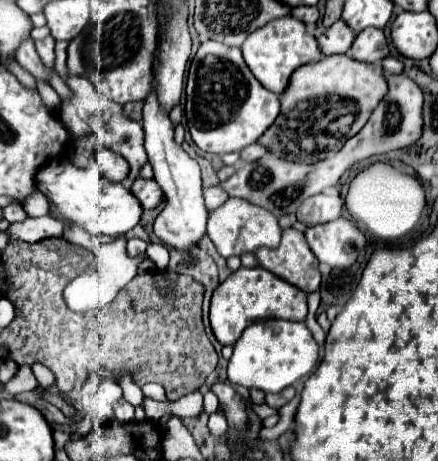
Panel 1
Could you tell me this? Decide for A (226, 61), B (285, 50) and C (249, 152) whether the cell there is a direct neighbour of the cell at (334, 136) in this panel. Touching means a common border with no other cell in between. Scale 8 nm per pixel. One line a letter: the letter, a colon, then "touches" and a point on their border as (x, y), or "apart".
A: touches (275, 119)
B: touches (295, 70)
C: touches (265, 146)

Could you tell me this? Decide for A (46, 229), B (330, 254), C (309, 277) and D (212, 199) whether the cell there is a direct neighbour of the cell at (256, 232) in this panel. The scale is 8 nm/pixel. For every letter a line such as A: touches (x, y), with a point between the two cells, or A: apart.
A: apart
B: apart
C: touches (268, 246)
D: touches (219, 205)

